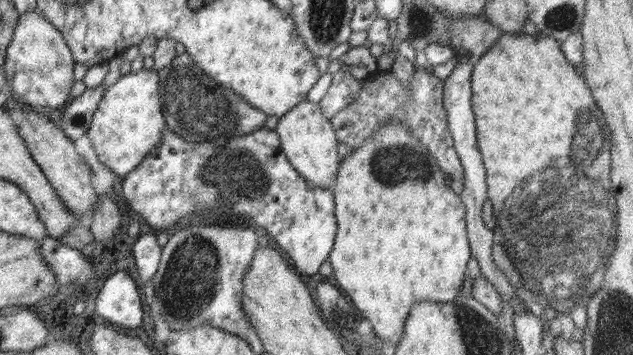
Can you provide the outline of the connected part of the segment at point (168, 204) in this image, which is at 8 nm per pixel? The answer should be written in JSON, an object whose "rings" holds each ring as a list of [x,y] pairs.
{"rings":[[[266,127],[246,136],[235,136],[222,146],[210,142],[186,142],[182,136],[167,128],[162,132],[160,144],[150,150],[142,163],[125,176],[122,193],[132,210],[139,213],[141,220],[145,220],[154,232],[174,225],[178,219],[206,213],[214,217],[216,222],[243,222],[253,227],[258,225],[266,229],[268,237],[274,239],[280,249],[286,251],[294,263],[294,270],[301,276],[318,273],[320,265],[329,258],[335,242],[337,219],[333,192],[306,181],[290,165],[276,131]]]}

